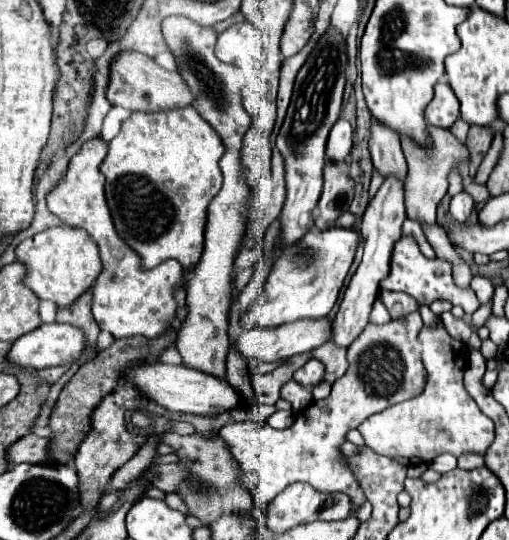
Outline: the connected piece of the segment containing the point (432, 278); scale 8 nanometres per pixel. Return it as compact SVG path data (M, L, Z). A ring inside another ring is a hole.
M406 235L396 241L394 251L392 251L392 261L390 261L390 273L380 283L380 287L388 289L388 291L404 291L404 293L412 295L418 303L424 303L424 305L430 305L436 299L446 299L452 305L460 305L466 311L466 315L472 315L478 309L478 299L476 299L472 287L464 289L464 287L458 287L454 283L452 263L448 263L444 259L438 259L438 257L434 257L434 259L424 257L416 239L406 237Z

